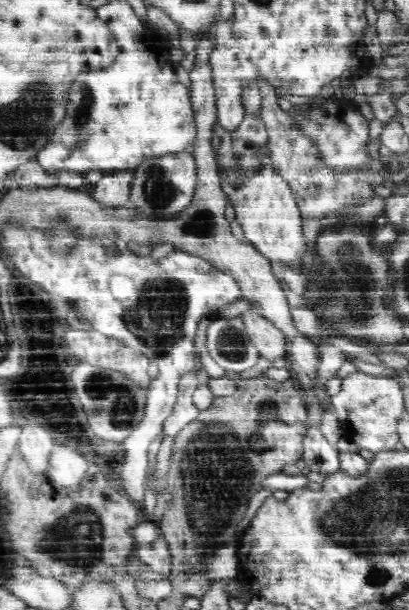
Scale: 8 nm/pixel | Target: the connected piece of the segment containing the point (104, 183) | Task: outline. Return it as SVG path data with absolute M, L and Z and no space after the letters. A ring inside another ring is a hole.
M130 170L106 171L87 191L94 200L106 207L124 207L130 204L129 195L133 172Z

